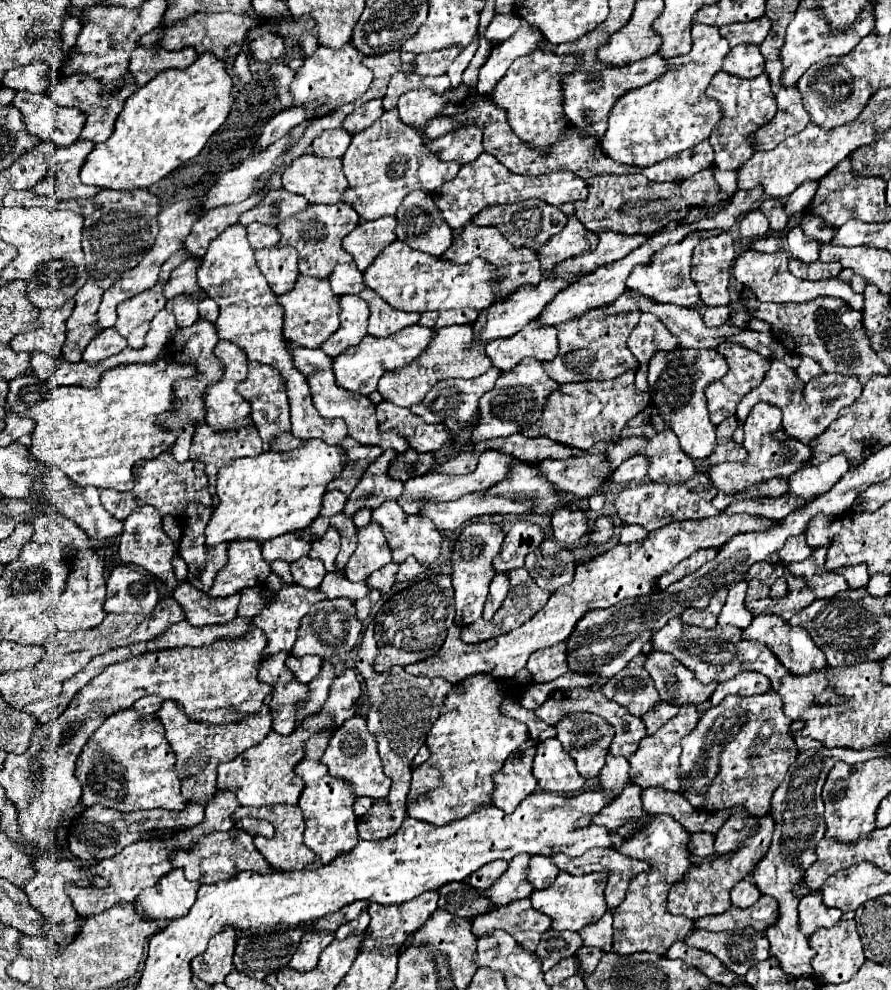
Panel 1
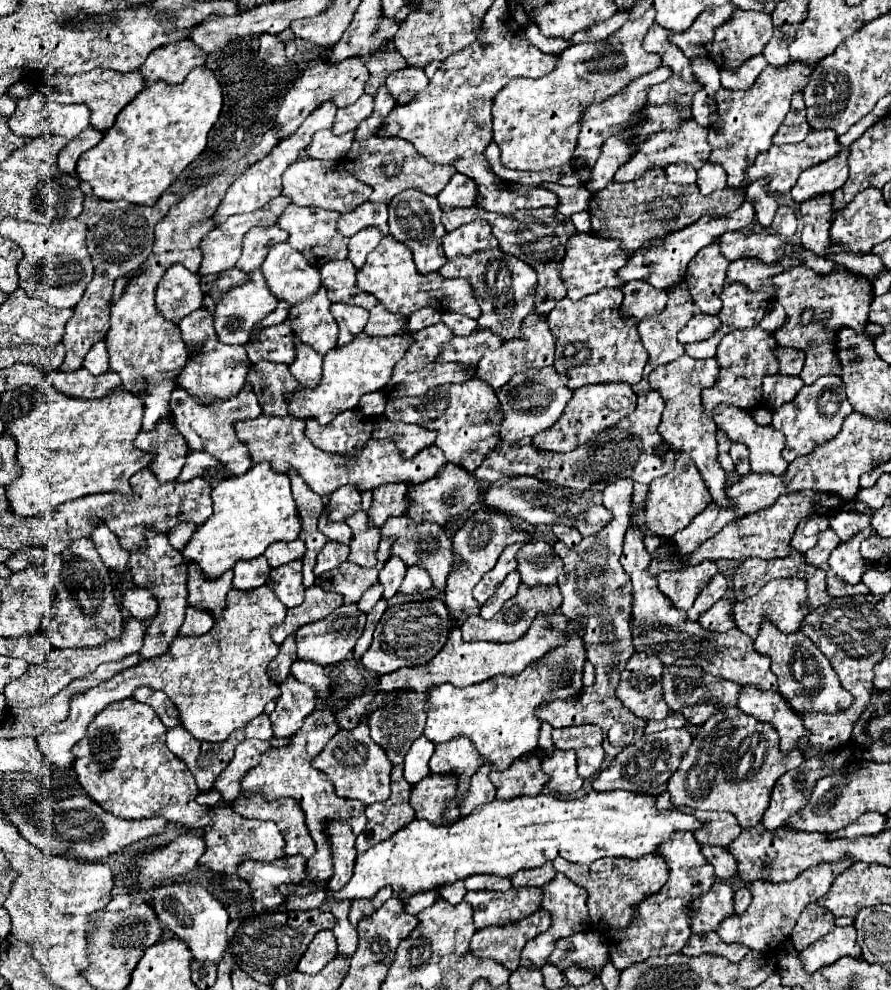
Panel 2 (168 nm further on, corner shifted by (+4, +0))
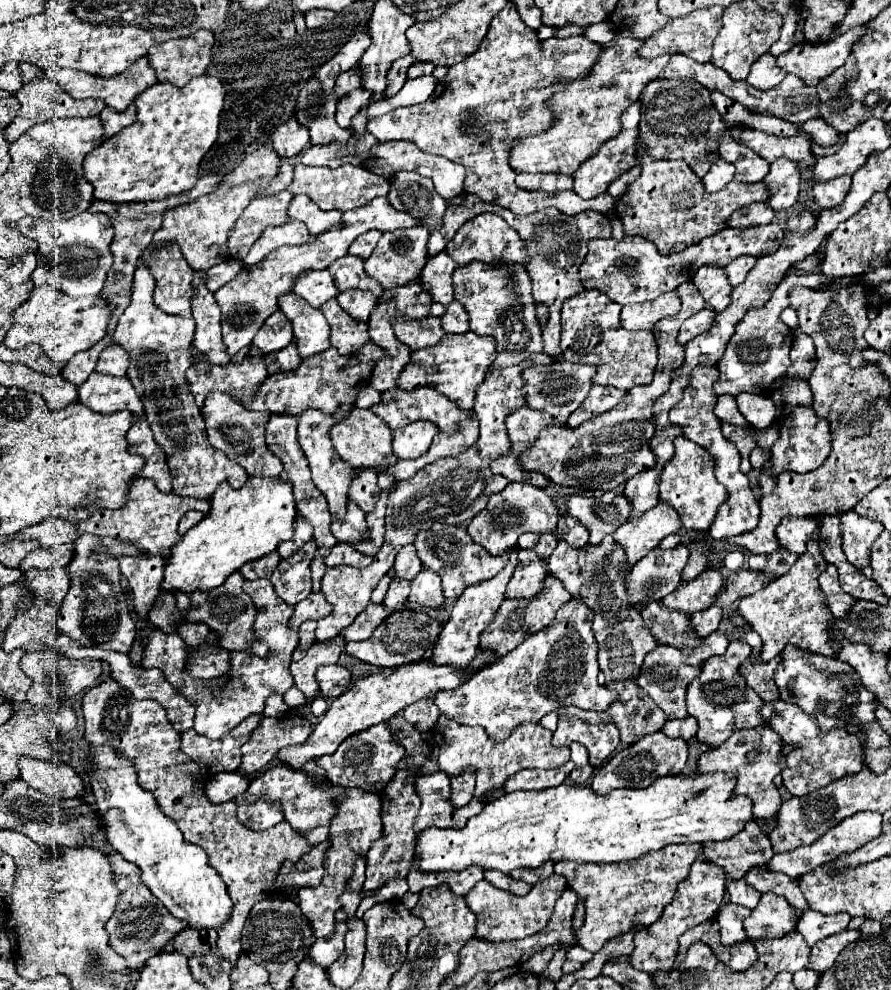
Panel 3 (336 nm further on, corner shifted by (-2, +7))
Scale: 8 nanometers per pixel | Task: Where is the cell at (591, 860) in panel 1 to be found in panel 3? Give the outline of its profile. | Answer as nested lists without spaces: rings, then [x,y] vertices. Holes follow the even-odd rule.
[[[700,843],[670,845],[660,851],[650,851],[632,863],[556,863],[554,873],[564,875],[568,887],[586,901],[586,921],[578,931],[578,945],[596,953],[608,939],[626,935],[636,925],[652,925],[662,915],[664,905],[672,901],[676,883],[688,875],[696,859],[706,859]]]

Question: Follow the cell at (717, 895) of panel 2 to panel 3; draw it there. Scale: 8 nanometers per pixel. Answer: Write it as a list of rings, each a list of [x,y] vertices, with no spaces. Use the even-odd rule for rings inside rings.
[[[726,903],[720,907],[716,921],[720,925],[720,935],[722,935],[722,943],[724,945],[732,945],[738,941],[746,941],[746,933],[742,927],[742,921],[750,915],[750,911],[746,907],[740,907],[736,903]]]

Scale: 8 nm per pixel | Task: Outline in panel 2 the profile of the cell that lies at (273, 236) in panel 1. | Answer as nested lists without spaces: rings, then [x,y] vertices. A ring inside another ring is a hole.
[[[268,226],[268,228],[254,228],[246,234],[244,238],[244,248],[242,248],[242,256],[236,262],[238,270],[244,272],[252,272],[258,270],[268,254],[268,248],[280,242],[288,240],[288,232],[278,228],[278,226]]]

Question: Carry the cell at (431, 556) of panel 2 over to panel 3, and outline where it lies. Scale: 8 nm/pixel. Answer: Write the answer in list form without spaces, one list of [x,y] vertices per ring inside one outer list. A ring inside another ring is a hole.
[[[434,523],[432,529],[420,531],[420,535],[416,535],[412,545],[418,551],[422,565],[436,571],[442,577],[442,591],[444,591],[444,597],[450,601],[458,599],[468,585],[484,579],[492,579],[496,571],[500,571],[508,561],[508,553],[504,553],[502,557],[492,557],[486,553],[484,547],[472,543],[464,525],[456,527],[446,523]]]

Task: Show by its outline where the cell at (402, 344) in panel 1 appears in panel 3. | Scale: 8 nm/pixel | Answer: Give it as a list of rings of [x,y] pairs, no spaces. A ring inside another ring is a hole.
[[[368,341],[356,355],[352,355],[358,365],[344,367],[350,357],[338,355],[334,347],[330,347],[324,353],[318,353],[310,359],[304,359],[296,371],[280,371],[270,375],[256,393],[254,401],[248,405],[248,409],[254,411],[270,411],[270,413],[288,413],[288,415],[300,415],[308,409],[324,411],[326,415],[334,415],[340,407],[352,407],[356,403],[356,395],[360,387],[366,387],[370,383],[372,371],[380,359],[384,359],[384,351],[376,347],[376,343]]]

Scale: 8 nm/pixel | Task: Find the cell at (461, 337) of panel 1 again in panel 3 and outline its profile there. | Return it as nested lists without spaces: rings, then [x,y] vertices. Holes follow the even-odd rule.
[[[424,317],[424,319],[392,319],[392,327],[396,337],[406,343],[410,349],[422,349],[434,345],[442,339],[444,329],[440,325],[440,317]]]

